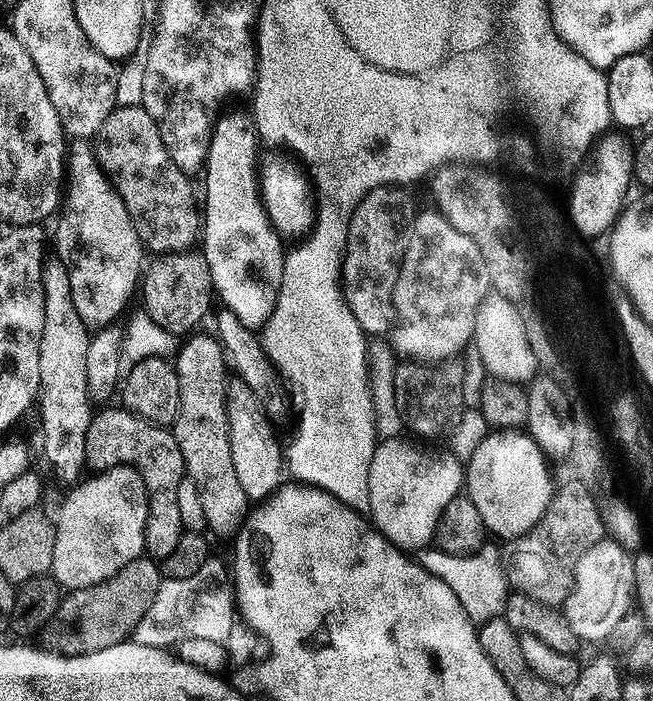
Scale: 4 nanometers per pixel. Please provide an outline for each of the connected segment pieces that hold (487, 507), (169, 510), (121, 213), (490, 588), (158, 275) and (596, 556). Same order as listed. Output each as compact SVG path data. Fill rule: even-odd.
M492 430L466 461L466 495L489 533L507 542L526 534L550 506L554 483L543 450L524 430Z
M123 406L115 407L108 408L105 412L97 411L93 415L90 430L86 430L82 456L83 459L88 459L92 470L103 470L124 464L127 468L134 468L136 473L143 478L148 491L148 521L144 531L144 546L149 557L162 558L170 554L170 550L174 550L174 546L178 544L178 538L185 533L182 517L178 511L178 482L182 482L182 478L186 475L182 450L178 450L176 437L167 427L151 424L149 420L143 420L142 417L129 412Z
M73 139L66 152L66 189L56 222L58 260L70 280L75 309L90 328L111 325L122 312L144 266L144 247L121 196L96 158L89 139Z
M439 550L419 553L418 564L431 576L436 576L451 592L460 611L473 622L483 622L501 615L504 601L510 592L501 557L492 552L477 550L467 556L451 556Z
M157 255L153 259L156 261L152 265L150 263L147 265L142 276L142 290L144 288L143 311L156 327L173 338L183 337L195 329L192 327L208 312L208 296L213 295L212 279L203 255L192 255Z
M609 538L599 540L594 546L590 546L590 550L586 550L586 554L582 554L582 558L578 558L572 574L571 591L562 605L564 621L566 621L572 633L576 635L577 641L607 641L610 630L614 630L614 626L618 626L620 619L633 607L634 593L630 583L629 562L630 558L626 549Z

